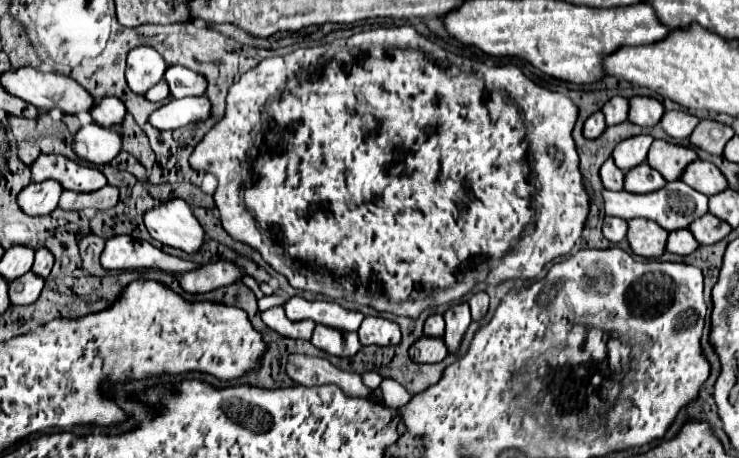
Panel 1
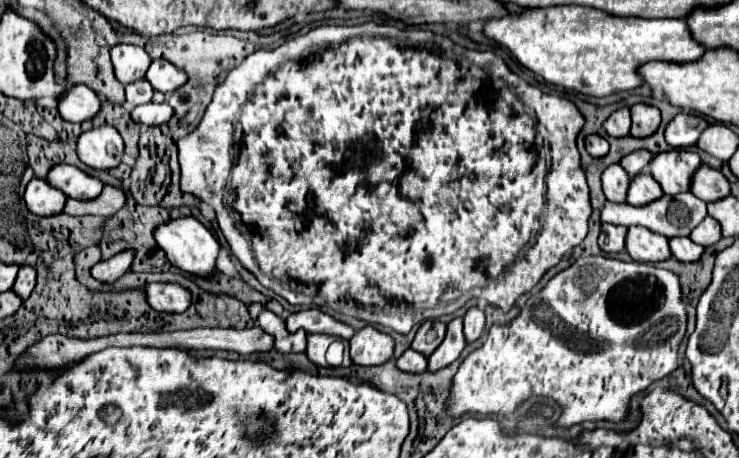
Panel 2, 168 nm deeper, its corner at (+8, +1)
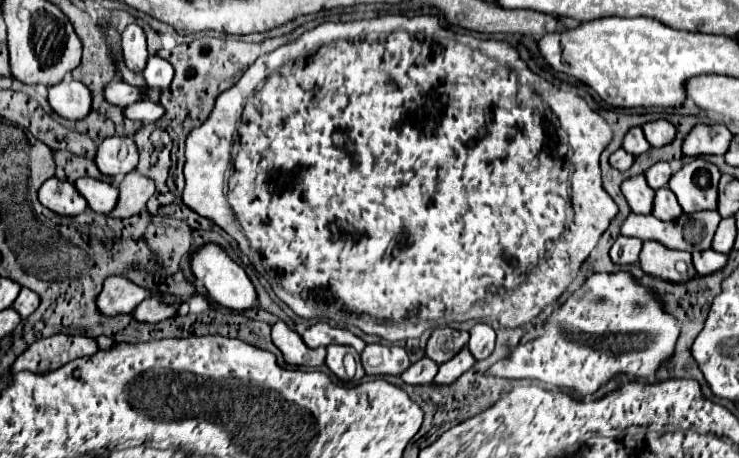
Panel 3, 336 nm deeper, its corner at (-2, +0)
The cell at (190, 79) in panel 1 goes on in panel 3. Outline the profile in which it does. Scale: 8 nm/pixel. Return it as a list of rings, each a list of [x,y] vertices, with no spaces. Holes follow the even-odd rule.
[[[157,55],[149,57],[147,67],[143,71],[147,87],[157,87],[157,89],[167,89],[171,85],[173,75],[175,75],[175,71],[173,71],[171,63],[161,59],[161,57],[157,57]]]

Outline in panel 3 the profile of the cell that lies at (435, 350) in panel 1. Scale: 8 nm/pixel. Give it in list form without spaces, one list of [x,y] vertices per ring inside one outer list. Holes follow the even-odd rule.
[[[423,357],[423,359],[419,359],[417,363],[411,363],[411,367],[409,367],[407,371],[403,371],[401,379],[403,379],[405,383],[409,383],[409,385],[431,383],[433,377],[437,375],[437,367],[439,367],[439,365],[437,365],[435,361]]]

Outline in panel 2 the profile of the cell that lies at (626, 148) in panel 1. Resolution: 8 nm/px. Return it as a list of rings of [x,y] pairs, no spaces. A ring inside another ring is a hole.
[[[637,150],[633,154],[627,154],[623,160],[621,160],[621,166],[627,170],[627,174],[633,178],[637,174],[641,174],[645,170],[645,166],[651,162],[653,154],[649,154],[647,150]]]

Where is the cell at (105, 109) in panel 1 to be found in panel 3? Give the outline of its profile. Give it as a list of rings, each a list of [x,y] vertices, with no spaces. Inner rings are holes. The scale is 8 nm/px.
[[[69,81],[69,83],[59,83],[49,87],[49,105],[53,111],[65,119],[79,121],[85,119],[91,113],[91,91],[79,83],[79,81]]]

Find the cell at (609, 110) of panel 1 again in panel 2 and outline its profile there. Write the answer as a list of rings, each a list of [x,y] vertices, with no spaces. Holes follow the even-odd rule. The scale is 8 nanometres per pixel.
[[[621,108],[617,112],[613,112],[607,122],[605,122],[605,130],[609,136],[613,138],[623,138],[629,136],[629,128],[631,128],[631,116],[629,116],[629,108]]]

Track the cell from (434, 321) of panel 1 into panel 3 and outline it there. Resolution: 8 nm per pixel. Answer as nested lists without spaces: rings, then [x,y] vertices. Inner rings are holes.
[[[437,327],[433,329],[427,347],[425,347],[425,355],[429,359],[433,359],[437,365],[449,361],[469,339],[467,331],[457,331],[451,327]]]

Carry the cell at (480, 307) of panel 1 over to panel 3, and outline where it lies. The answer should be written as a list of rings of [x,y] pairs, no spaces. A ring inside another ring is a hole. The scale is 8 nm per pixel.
[[[477,323],[473,325],[473,329],[469,331],[469,351],[475,359],[485,359],[491,355],[493,347],[495,347],[495,331],[489,323]]]

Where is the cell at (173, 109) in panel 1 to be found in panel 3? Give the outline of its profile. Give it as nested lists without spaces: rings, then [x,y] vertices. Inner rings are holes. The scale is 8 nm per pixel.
[[[143,99],[139,103],[133,103],[131,107],[125,107],[125,115],[133,121],[141,121],[141,123],[151,121],[153,123],[153,121],[159,121],[165,115],[165,109],[159,103]]]

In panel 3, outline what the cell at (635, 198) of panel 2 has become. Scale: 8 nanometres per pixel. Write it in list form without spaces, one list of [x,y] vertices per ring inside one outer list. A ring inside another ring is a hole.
[[[661,187],[659,191],[655,191],[655,203],[653,203],[651,215],[655,215],[661,221],[673,221],[681,215],[681,207],[673,191],[669,191],[667,187]]]

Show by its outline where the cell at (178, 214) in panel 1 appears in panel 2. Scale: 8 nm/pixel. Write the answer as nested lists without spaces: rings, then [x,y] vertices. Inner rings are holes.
[[[193,216],[179,218],[179,220],[169,220],[165,226],[159,226],[157,234],[157,244],[165,250],[169,262],[177,268],[181,268],[187,274],[193,274],[197,278],[213,280],[217,276],[217,256],[219,256],[219,242],[217,238]]]

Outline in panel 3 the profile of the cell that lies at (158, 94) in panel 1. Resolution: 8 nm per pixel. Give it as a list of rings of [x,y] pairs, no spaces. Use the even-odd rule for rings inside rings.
[[[111,81],[107,87],[105,87],[105,99],[113,105],[119,105],[119,107],[129,107],[131,103],[137,103],[139,99],[145,99],[145,91],[139,89],[139,87],[131,87],[129,83],[125,81]]]

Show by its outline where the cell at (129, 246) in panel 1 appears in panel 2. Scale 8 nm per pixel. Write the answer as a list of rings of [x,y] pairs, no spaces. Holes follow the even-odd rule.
[[[117,254],[117,258],[113,258],[113,260],[105,260],[105,262],[95,264],[91,268],[91,274],[95,280],[111,284],[111,282],[119,280],[129,270],[131,260],[133,260],[133,254]]]

